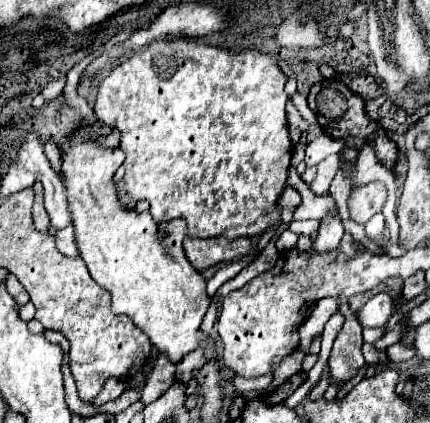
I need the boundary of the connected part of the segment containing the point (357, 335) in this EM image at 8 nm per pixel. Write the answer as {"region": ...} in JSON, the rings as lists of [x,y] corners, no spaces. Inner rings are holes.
{"region":[[[339,296],[339,300],[341,300],[341,314],[345,314],[347,320],[333,344],[329,368],[331,368],[331,378],[337,384],[345,384],[363,368],[365,360],[361,354],[361,346],[363,346],[361,326],[357,322],[357,318],[351,314],[345,298]]]}

